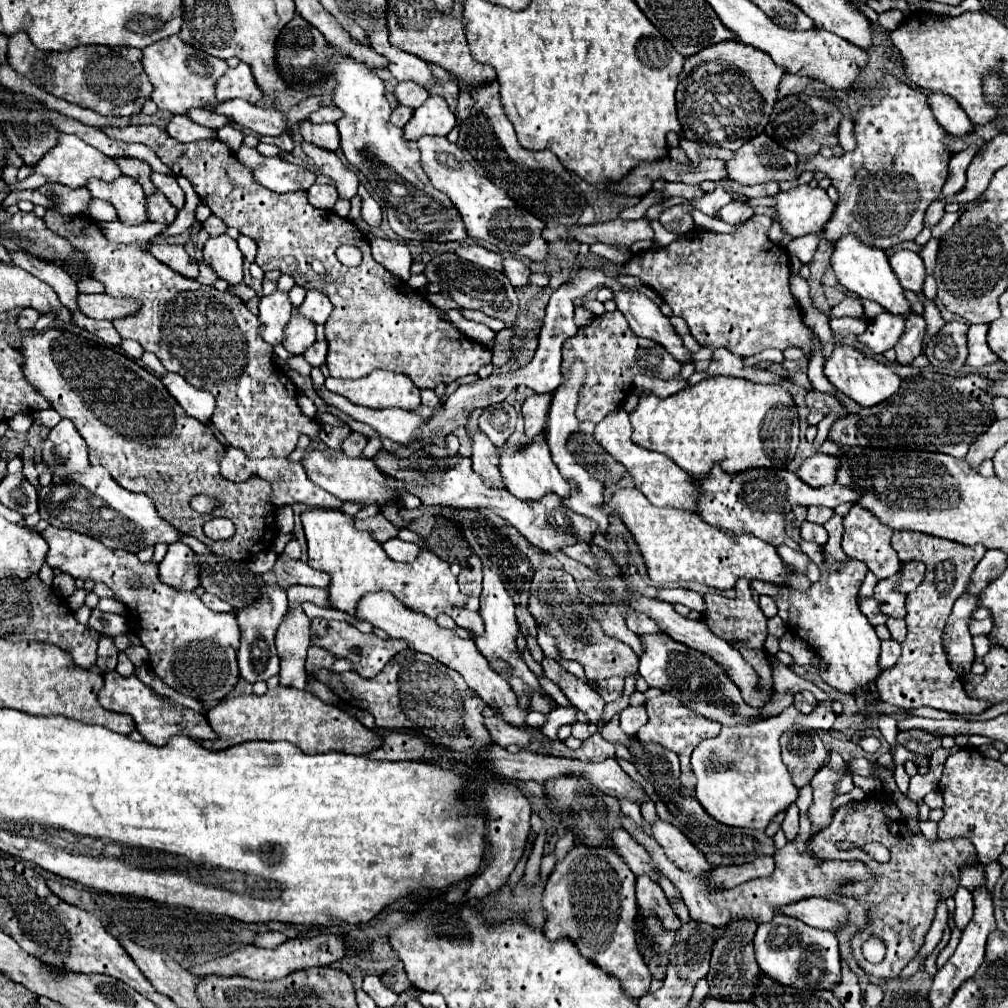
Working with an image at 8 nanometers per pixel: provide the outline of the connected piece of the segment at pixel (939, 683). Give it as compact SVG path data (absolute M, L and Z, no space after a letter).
M896 531L892 535L892 547L902 561L912 557L926 565L926 577L916 587L916 591L906 595L906 627L908 635L902 643L902 655L898 663L886 669L876 687L878 695L884 703L896 705L900 709L918 709L918 707L932 707L946 713L982 713L990 707L988 701L970 699L964 691L962 679L948 667L944 647L942 647L942 627L948 621L954 601L966 591L970 583L970 573L986 553L982 545L966 547L958 545L948 539L930 537L916 531Z

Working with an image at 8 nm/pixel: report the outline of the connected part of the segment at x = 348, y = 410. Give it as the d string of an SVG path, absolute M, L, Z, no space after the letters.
M318 367L312 369L310 377L314 381L316 393L328 405L334 405L340 411L344 411L346 415L350 415L352 419L362 421L362 423L374 427L380 435L384 435L384 437L388 437L388 439L392 439L396 443L408 443L414 437L414 433L418 431L418 427L426 421L424 417L420 417L420 415L416 415L412 411L402 411L398 407L392 407L392 409L368 409L368 407L354 405L346 397L330 393L324 387L324 375L320 373Z

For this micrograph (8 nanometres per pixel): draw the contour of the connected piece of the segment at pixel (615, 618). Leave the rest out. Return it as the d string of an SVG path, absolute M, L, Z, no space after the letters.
M602 603L602 605L592 605L592 609L594 609L594 617L600 621L602 629L610 637L616 637L622 643L630 645L636 651L636 655L642 653L640 637L626 627L626 619L624 619L624 609L622 607L616 607L614 603Z

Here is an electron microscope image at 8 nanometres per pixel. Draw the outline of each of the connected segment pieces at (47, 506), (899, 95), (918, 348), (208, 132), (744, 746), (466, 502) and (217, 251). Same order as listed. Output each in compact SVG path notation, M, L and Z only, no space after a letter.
M56 465L52 467L52 473L52 485L74 483L74 491L62 493L62 499L56 499L56 493L50 493L50 499L44 499L44 503L40 501L38 513L52 527L86 533L106 547L124 549L128 553L138 553L140 549L156 543L170 545L182 539L182 533L158 515L154 501L148 495L122 489L104 467L90 465L82 475L68 475L64 465Z
M884 75L884 79L878 83L876 93L878 93L878 97L874 99L874 103L866 105L866 107L858 113L858 117L856 117L854 137L856 137L856 143L858 143L858 145L856 145L856 149L854 149L852 153L844 153L842 157L832 157L832 159L824 159L824 157L818 157L818 155L816 155L816 157L812 157L810 161L800 161L800 173L802 173L802 171L824 171L824 173L832 179L832 185L834 185L834 187L838 189L838 193L840 193L838 207L836 207L832 219L828 221L828 225L826 225L826 229L824 229L824 239L830 241L830 243L834 243L840 235L848 235L848 233L860 235L860 239L864 239L864 243L872 243L872 247L876 247L876 249L888 249L888 247L892 247L892 245L896 245L896 243L902 243L902 241L914 239L914 237L922 231L922 227L924 227L922 221L924 221L924 213L926 213L928 205L940 197L940 193L942 193L942 185L944 185L944 181L946 181L946 177L948 177L948 161L950 161L950 153L948 153L946 145L942 143L944 137L946 137L946 131L938 125L936 117L932 115L932 109L930 109L928 97L926 97L920 89L912 89L912 87L900 83L900 81L898 81L896 77L892 77L892 75Z
M910 315L910 317L906 319L904 335L902 335L902 337L898 339L898 343L894 345L898 363L906 365L906 363L910 363L914 357L918 357L918 355L922 353L924 331L926 331L926 323L924 323L922 317L918 317L918 315Z
M174 115L170 121L168 121L168 127L166 127L168 135L172 135L174 139L178 141L202 141L202 139L214 139L216 137L216 131L212 129L206 129L194 121L190 121L186 115Z
M822 701L809 715L788 707L778 717L764 719L754 725L722 727L722 733L714 739L702 741L692 753L692 769L698 777L696 799L718 823L730 827L766 829L772 817L784 811L798 797L798 787L792 783L788 767L782 763L778 739L789 730L810 732L830 731L836 715L832 713L832 701Z
M462 459L460 465L444 471L440 475L440 483L432 485L432 483L404 483L400 479L388 477L388 485L392 489L398 491L398 485L404 485L410 493L414 493L416 497L420 497L420 501L424 505L438 505L438 507L456 507L456 509L480 509L486 507L490 511L494 511L496 515L500 515L502 519L506 519L508 523L512 523L532 545L540 547L546 553L560 553L564 547L572 545L572 543L592 543L594 531L596 531L596 523L592 519L584 519L584 515L576 515L574 511L568 511L562 503L560 497L556 495L546 495L540 501L520 501L516 499L512 493L508 493L506 489L492 489L486 487L482 477L474 473L474 469L470 467L470 459Z
M228 235L210 237L202 249L204 261L214 269L214 273L224 279L228 285L242 283L242 265L244 257L236 245L236 241Z

